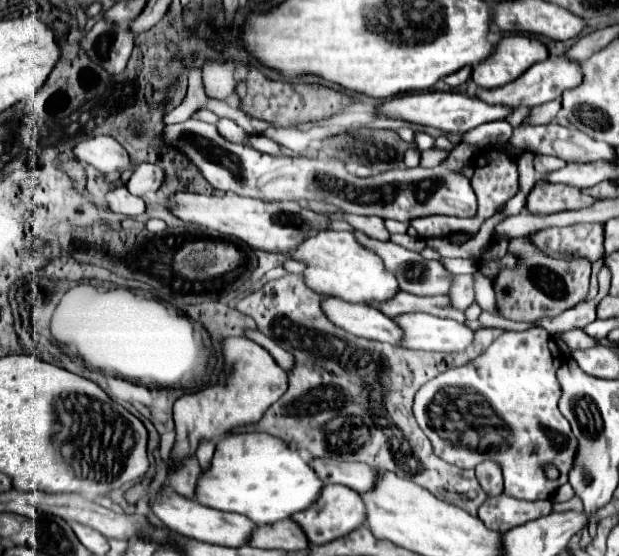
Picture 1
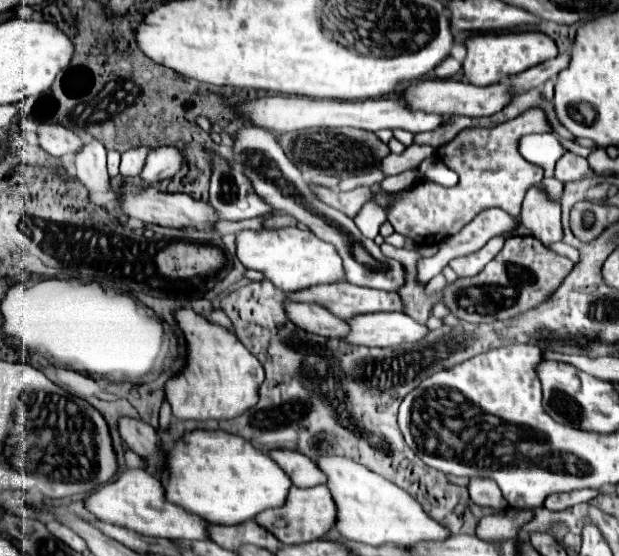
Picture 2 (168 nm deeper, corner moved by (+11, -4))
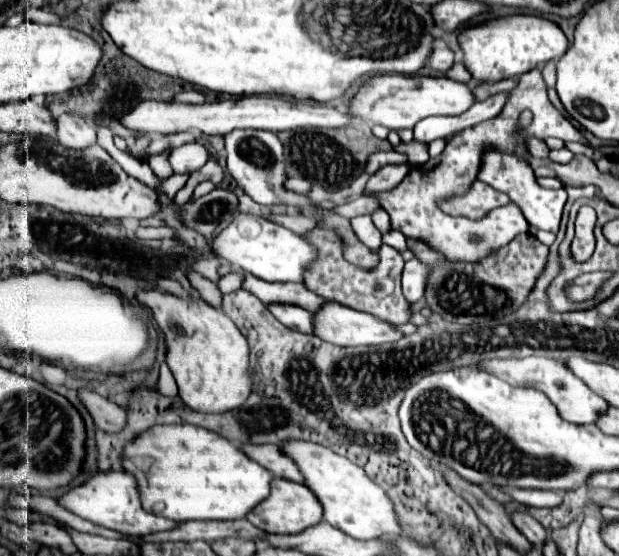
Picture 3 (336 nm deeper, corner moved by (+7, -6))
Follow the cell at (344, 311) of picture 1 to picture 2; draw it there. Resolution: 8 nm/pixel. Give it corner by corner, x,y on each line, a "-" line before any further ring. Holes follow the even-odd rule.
286,301
284,313
296,327
306,329
308,333
314,333
314,335
342,337
344,333
348,333
348,325
342,319
332,317
332,313
328,313
328,309
314,305
314,303

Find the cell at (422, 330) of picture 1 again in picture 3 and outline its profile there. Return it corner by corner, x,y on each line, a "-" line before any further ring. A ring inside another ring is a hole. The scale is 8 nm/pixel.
324,303
324,307
314,315
314,335
320,339
340,345
340,347
358,347
358,345
382,345
382,343
394,343
400,341
404,335
396,329
396,325
374,317
364,311
356,311
350,307
344,307
340,303

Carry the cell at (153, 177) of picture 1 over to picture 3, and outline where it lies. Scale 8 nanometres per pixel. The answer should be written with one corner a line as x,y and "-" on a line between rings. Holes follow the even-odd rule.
186,143
170,151
168,163
174,173
194,173
208,161
208,151
200,143

